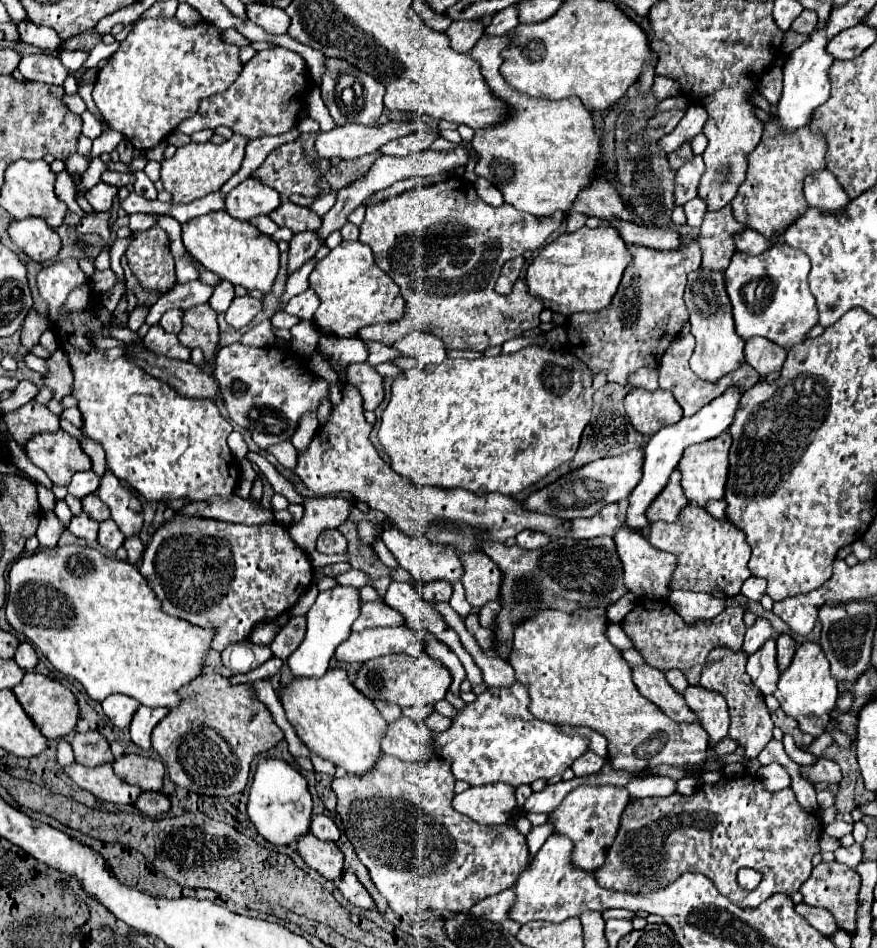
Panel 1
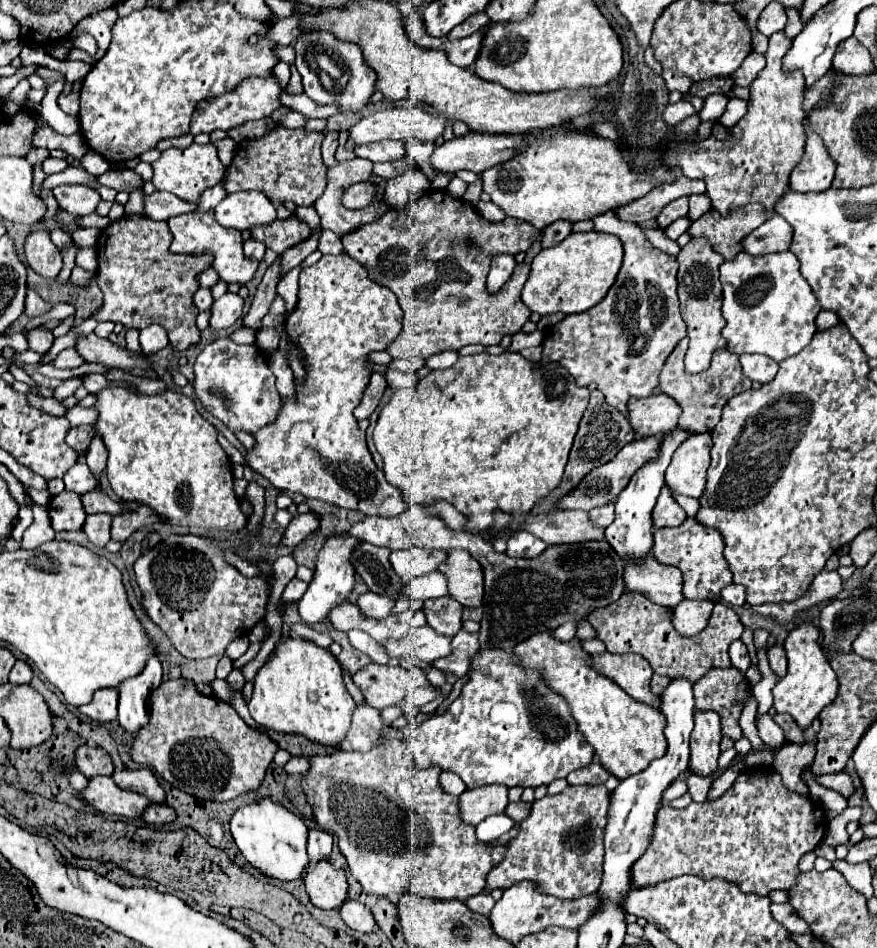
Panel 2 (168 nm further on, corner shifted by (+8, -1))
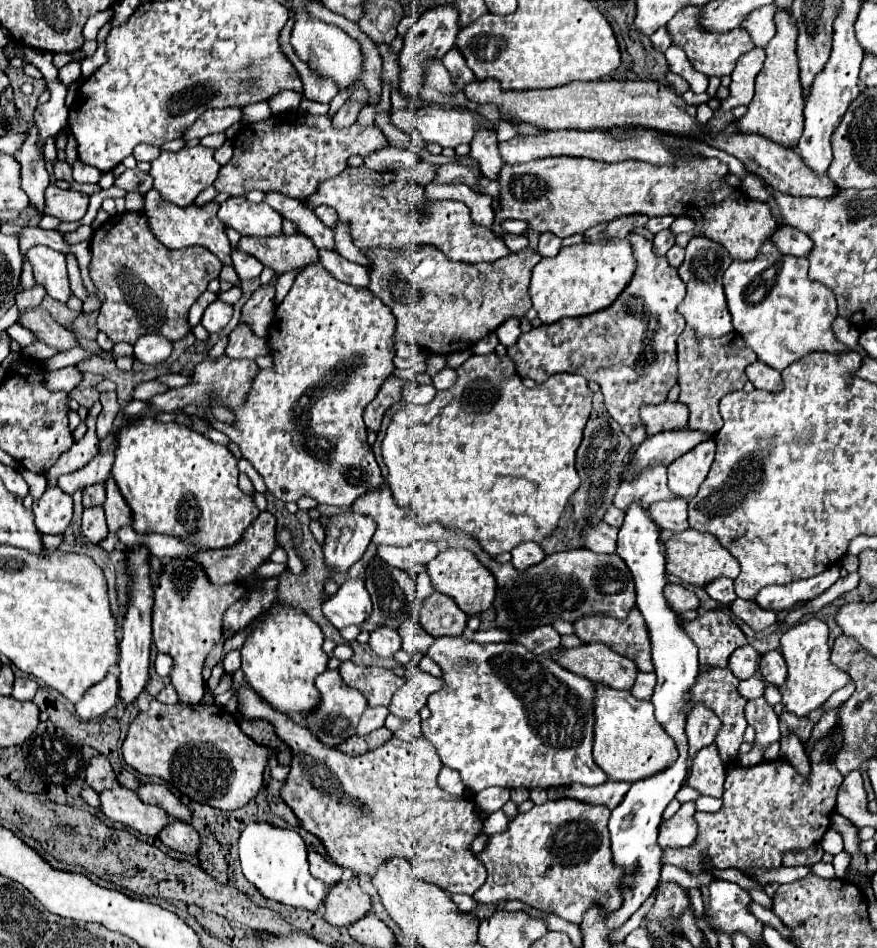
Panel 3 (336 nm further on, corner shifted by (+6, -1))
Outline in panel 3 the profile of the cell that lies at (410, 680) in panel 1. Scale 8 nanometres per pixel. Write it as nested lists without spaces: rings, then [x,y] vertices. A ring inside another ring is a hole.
[[[341,662],[337,668],[343,682],[355,690],[359,690],[371,708],[375,706],[389,706],[391,696],[397,688],[405,684],[405,678],[397,676],[391,670],[385,668],[365,668],[357,666],[353,662]]]

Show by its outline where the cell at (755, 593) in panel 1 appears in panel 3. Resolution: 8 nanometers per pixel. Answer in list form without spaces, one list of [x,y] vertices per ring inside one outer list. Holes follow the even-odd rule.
[[[715,578],[703,588],[713,600],[721,604],[729,604],[729,600],[735,600],[735,590],[733,590],[733,580],[731,578]]]

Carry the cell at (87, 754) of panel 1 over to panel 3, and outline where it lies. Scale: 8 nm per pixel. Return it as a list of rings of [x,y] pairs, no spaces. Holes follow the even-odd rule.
[[[95,756],[91,760],[91,764],[87,768],[87,784],[93,790],[97,790],[97,794],[117,786],[117,778],[115,778],[115,772],[113,772],[107,756]]]

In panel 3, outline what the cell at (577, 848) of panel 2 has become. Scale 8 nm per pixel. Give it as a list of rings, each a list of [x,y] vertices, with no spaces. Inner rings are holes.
[[[549,800],[541,806],[533,806],[525,814],[517,814],[509,824],[507,830],[501,834],[493,834],[487,840],[483,852],[477,854],[483,860],[487,870],[485,884],[473,894],[473,900],[487,904],[487,902],[501,902],[501,900],[521,900],[531,908],[553,912],[567,922],[581,926],[583,914],[591,906],[599,906],[605,912],[615,912],[623,904],[623,888],[625,888],[625,872],[623,868],[615,868],[613,852],[607,832],[611,810],[609,808],[591,808],[591,804],[579,804],[577,800]]]

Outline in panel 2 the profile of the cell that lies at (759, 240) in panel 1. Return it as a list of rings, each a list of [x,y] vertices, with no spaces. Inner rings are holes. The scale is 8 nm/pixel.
[[[773,214],[767,222],[755,228],[749,236],[743,238],[741,246],[749,254],[769,254],[769,252],[783,252],[789,248],[789,240],[793,236],[793,228],[785,222],[785,218]]]

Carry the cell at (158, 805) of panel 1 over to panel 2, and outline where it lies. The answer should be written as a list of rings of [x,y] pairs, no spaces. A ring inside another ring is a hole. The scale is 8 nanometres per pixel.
[[[149,804],[145,810],[143,810],[143,816],[141,816],[147,824],[151,826],[163,826],[167,822],[173,822],[175,820],[175,810],[169,808],[167,804]]]

